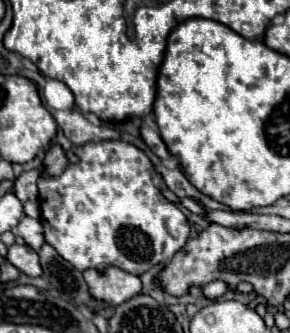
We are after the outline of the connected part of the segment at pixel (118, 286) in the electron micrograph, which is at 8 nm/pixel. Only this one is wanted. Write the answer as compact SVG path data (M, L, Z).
M107 267L103 271L87 269L83 271L83 277L89 285L91 295L109 305L121 305L141 291L139 277L117 267Z

